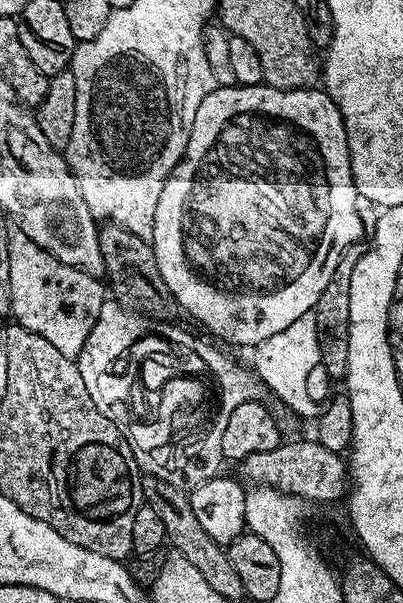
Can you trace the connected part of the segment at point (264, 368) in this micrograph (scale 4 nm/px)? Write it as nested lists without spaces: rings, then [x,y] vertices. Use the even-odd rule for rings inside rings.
[[[315,311],[302,314],[281,333],[274,334],[273,337],[255,345],[253,352],[252,362],[257,374],[284,405],[302,418],[315,420],[320,416],[322,406],[308,395],[306,389],[307,375],[314,370],[314,366],[320,364],[321,358]]]

